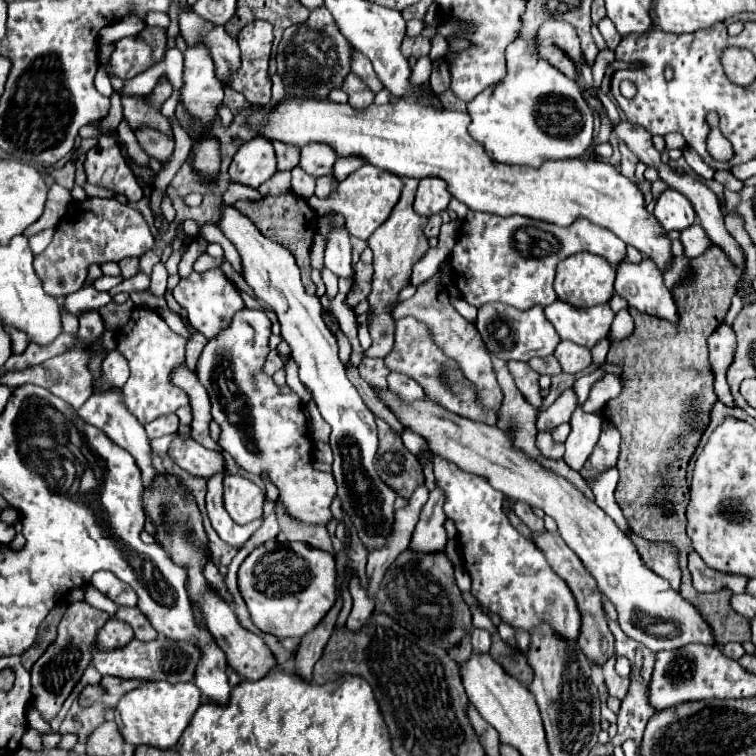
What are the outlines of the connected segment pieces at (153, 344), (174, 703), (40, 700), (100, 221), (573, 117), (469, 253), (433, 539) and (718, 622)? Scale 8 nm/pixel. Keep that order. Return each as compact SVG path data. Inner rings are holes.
M134 308L128 324L122 326L116 348L130 364L130 378L122 388L122 400L140 424L148 424L162 414L176 412L180 406L190 402L186 392L170 382L170 370L178 366L178 360L184 360L184 346L186 340L174 334L158 312L148 308Z
M144 682L140 688L122 696L118 706L114 708L114 716L118 730L122 732L126 742L134 746L148 744L154 748L172 748L180 740L184 728L188 726L200 704L202 704L202 692L196 690L192 682L186 684Z
M74 602L68 606L62 622L58 624L58 636L56 640L48 646L48 650L38 658L38 662L32 668L32 696L34 696L34 706L38 708L40 716L50 722L62 708L64 700L70 696L78 680L82 678L84 670L90 664L90 642L96 640L96 632L102 624L106 624L110 616L102 610L92 608L86 602Z
M86 198L68 206L66 216L56 226L50 246L34 258L34 272L38 274L48 296L64 298L82 288L88 266L104 262L120 262L122 258L140 258L154 246L154 236L142 214L116 198Z
M514 40L506 46L506 78L468 102L472 138L484 144L492 160L502 164L538 168L550 158L578 158L592 142L594 112L586 104L578 84L560 74L546 60L540 60L534 54L534 46L536 40Z
M468 212L464 218L456 246L450 252L450 266L456 270L456 286L460 298L480 308L486 302L504 302L526 310L534 304L548 306L556 300L552 288L556 264L576 252L592 252L618 266L626 258L626 244L610 230L582 220L560 228L550 222L522 218L520 214L496 216L486 212Z
M436 488L434 492L430 492L428 502L424 504L422 512L420 512L420 520L416 524L416 530L412 534L410 540L410 550L414 552L444 552L446 548L446 530L444 530L444 520L446 514L442 510L444 506L444 492L440 488Z
M730 590L714 592L708 594L708 606L696 606L696 610L702 614L702 618L706 618L708 626L712 628L718 646L750 640L750 622L730 608L730 596Z

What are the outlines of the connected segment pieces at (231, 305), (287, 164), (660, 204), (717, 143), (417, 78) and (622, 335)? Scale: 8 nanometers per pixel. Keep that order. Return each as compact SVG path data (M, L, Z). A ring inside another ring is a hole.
M220 268L202 272L202 274L192 272L190 276L186 276L178 282L172 295L176 298L176 302L182 306L182 310L186 310L186 318L188 318L190 326L196 332L202 332L206 338L214 338L230 322L232 314L236 310L244 308L240 294L236 292L234 284L224 276L224 272Z
M272 142L276 148L276 158L278 158L278 170L292 170L298 166L300 160L300 150L296 146L284 144L284 142Z
M666 188L654 208L654 216L664 230L684 230L694 224L696 212L690 200L674 188Z
M710 112L706 116L706 122L710 126L710 134L707 138L707 150L711 156L722 162L726 162L734 155L731 143L724 138L719 129L719 118L716 112Z
M422 56L418 58L418 62L414 64L414 72L412 72L412 82L420 84L420 82L428 82L432 72L432 60L430 56Z
M628 308L620 310L612 322L612 328L610 328L610 334L608 334L608 340L610 342L618 342L618 340L626 340L630 336L630 332L634 332L634 328L630 328L630 312Z

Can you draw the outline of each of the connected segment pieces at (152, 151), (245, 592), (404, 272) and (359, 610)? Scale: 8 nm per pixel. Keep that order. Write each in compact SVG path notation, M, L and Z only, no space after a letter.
M140 126L134 130L140 146L156 160L164 162L172 156L172 150L174 150L174 138L156 130L156 128L150 128L150 126Z
M266 542L238 570L238 586L252 622L276 638L302 638L336 602L336 558L302 542Z
M402 178L404 180L404 190L394 206L390 218L368 238L368 244L374 252L374 278L372 278L372 292L368 296L370 302L370 336L372 336L372 346L364 352L368 358L386 358L394 346L394 318L388 308L398 304L398 292L410 284L410 274L412 266L428 252L428 238L424 234L428 218L418 216L412 210L412 200L414 192L418 186L418 180L414 178Z
M352 580L350 582L350 594L354 598L354 608L348 616L348 622L346 622L346 628L350 632L356 632L356 630L362 630L362 626L368 622L368 618L372 616L374 612L374 602L366 596L366 588L360 586L358 580Z

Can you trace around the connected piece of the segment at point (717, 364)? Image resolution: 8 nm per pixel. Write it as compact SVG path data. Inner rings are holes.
M722 322L714 330L714 334L708 338L708 346L710 346L710 364L712 364L712 370L716 376L716 384L714 384L716 396L728 408L734 408L736 402L734 402L734 398L730 394L730 386L726 382L726 370L728 370L728 364L732 362L734 350L736 350L734 330L730 330L726 322Z

